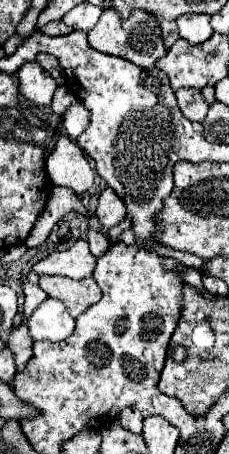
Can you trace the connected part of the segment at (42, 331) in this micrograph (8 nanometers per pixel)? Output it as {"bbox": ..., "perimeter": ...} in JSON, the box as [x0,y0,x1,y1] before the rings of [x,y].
{"bbox":[28,298,74,342],"perimeter":[[[48,298],[34,310],[28,320],[28,328],[34,340],[60,342],[74,332],[74,318],[60,300]]]}

